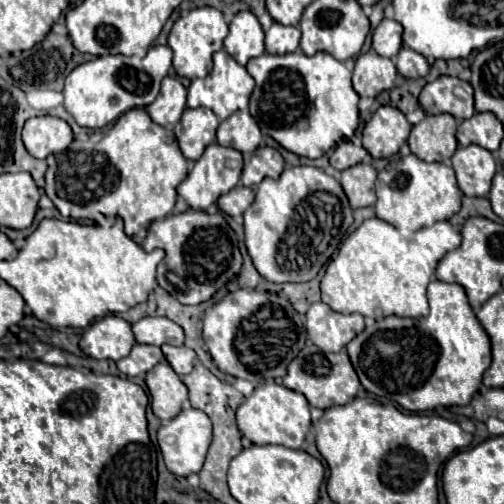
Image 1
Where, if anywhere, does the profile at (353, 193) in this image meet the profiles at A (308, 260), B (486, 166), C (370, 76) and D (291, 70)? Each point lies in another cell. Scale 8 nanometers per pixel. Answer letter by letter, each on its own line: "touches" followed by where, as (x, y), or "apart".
A: touches (344, 192)
B: apart
C: apart
D: apart

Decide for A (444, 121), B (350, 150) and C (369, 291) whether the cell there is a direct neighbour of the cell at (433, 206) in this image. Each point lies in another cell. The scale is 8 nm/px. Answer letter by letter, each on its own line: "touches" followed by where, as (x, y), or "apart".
A: touches (427, 161)
B: apart
C: touches (430, 225)

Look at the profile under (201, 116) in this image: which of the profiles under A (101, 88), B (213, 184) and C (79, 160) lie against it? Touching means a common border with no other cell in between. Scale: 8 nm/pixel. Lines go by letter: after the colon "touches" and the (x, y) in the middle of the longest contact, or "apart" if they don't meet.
A: apart
B: touches (203, 151)
C: touches (179, 147)

